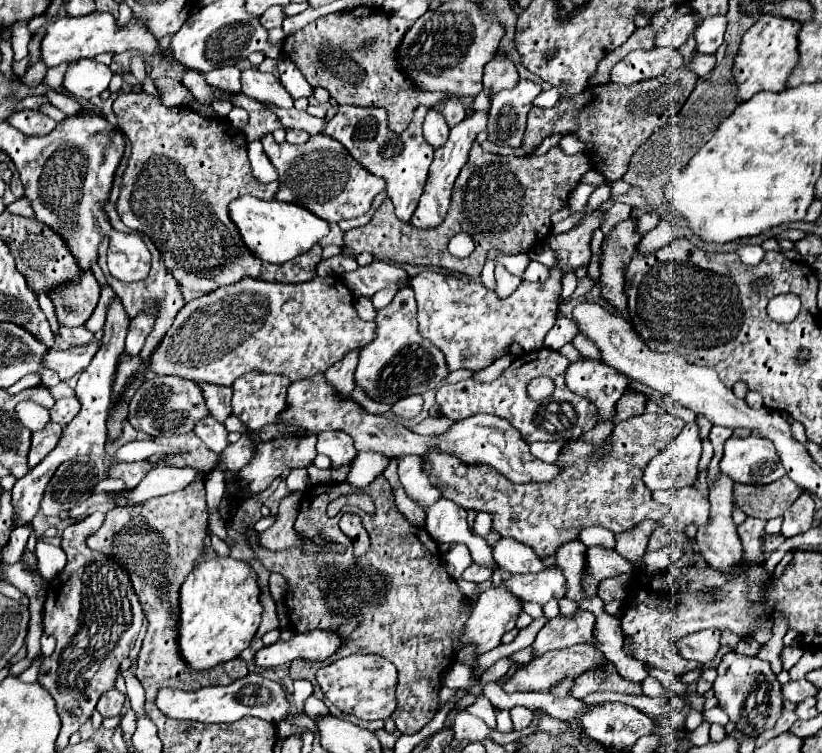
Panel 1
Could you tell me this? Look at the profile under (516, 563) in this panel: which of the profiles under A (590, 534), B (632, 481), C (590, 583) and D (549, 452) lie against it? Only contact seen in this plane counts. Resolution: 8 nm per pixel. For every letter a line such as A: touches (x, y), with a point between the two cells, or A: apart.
A: apart
B: touches (525, 544)
C: apart
D: apart

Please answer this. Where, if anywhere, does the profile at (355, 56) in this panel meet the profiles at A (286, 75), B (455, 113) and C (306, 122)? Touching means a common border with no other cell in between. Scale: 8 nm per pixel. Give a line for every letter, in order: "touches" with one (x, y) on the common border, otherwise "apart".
A: touches (298, 69)
B: touches (441, 99)
C: touches (386, 113)

